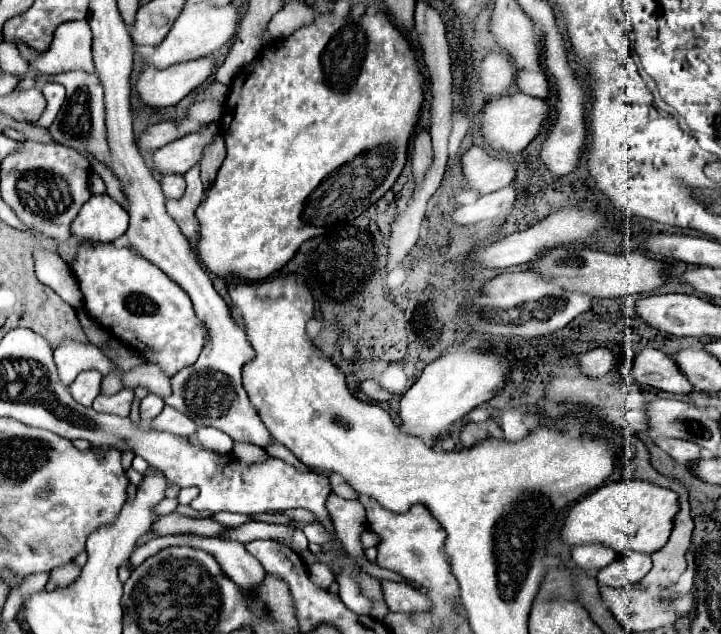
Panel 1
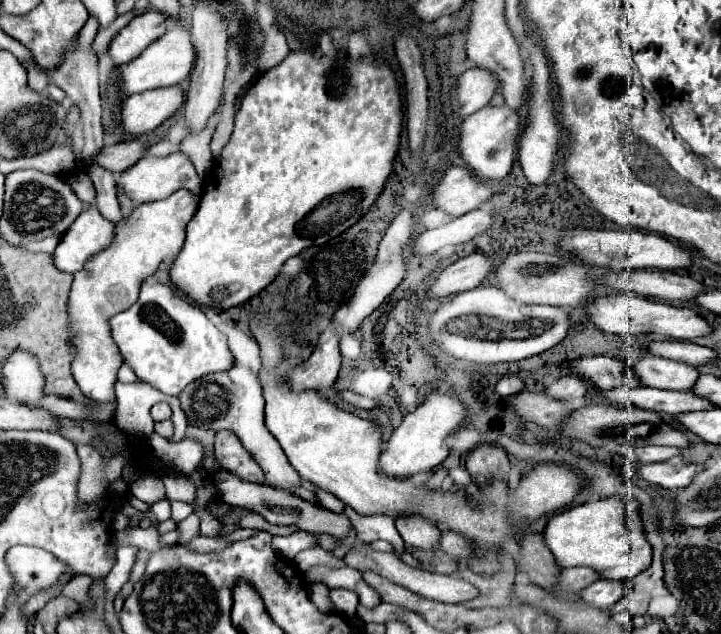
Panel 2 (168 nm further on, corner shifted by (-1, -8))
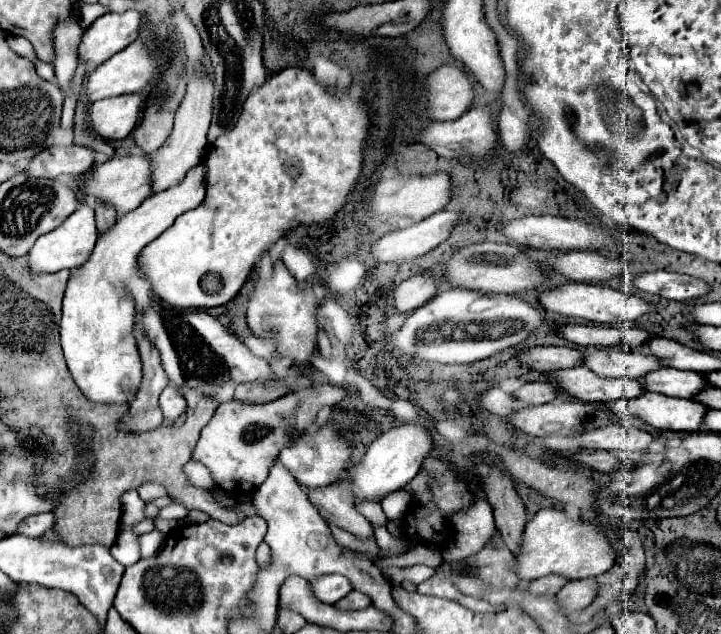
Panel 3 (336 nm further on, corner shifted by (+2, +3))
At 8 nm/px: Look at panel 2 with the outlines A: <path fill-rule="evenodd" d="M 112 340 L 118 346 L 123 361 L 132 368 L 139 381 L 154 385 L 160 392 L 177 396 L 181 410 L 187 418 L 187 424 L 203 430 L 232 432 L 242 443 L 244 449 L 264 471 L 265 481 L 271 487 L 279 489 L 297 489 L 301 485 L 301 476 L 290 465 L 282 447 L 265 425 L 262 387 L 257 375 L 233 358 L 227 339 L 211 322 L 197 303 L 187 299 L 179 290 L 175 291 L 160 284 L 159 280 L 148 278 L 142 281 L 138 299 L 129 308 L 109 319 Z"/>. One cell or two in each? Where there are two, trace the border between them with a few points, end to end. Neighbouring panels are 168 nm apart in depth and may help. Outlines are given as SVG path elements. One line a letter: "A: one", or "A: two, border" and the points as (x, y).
A: two, border (233, 358), (229, 367), (211, 372), (191, 381), (178, 396)

